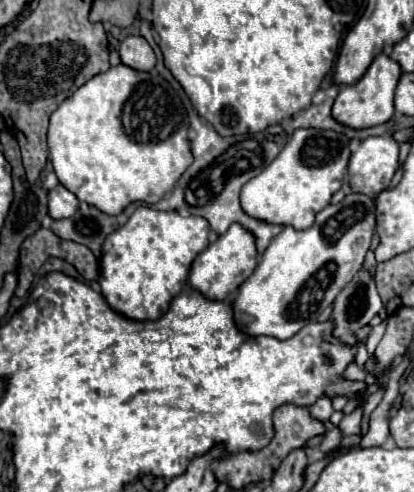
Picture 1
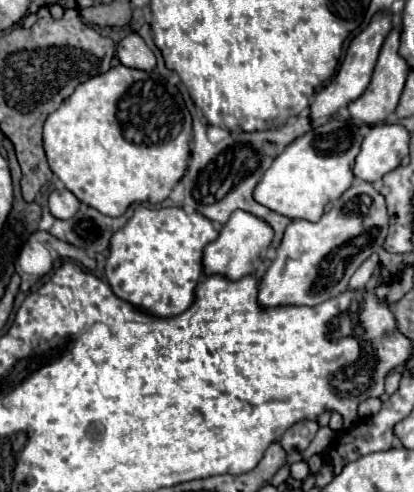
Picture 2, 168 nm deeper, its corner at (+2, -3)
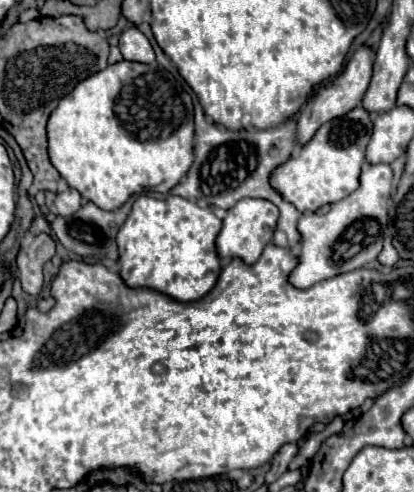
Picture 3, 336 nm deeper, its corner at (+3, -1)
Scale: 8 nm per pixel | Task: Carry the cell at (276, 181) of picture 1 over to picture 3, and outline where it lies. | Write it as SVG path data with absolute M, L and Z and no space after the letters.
M356 107L346 113L346 117L324 123L316 131L316 135L298 151L298 155L290 157L286 163L278 165L270 173L270 185L300 213L318 211L324 205L336 203L358 187L358 177L364 163L364 149L370 141L370 135L372 117L362 107Z

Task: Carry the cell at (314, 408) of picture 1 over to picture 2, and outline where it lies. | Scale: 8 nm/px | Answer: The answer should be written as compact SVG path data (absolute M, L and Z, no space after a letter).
M299 421L291 429L287 429L287 433L279 439L279 445L283 447L285 453L291 453L293 449L303 453L311 443L311 439L315 437L317 429L319 429L317 421Z

